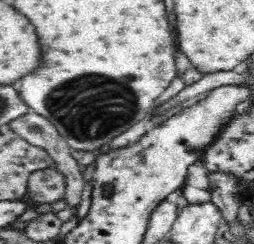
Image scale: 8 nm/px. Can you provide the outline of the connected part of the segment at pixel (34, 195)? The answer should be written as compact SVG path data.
M47 168L29 175L27 198L35 207L64 199L65 193L65 177L58 170Z

